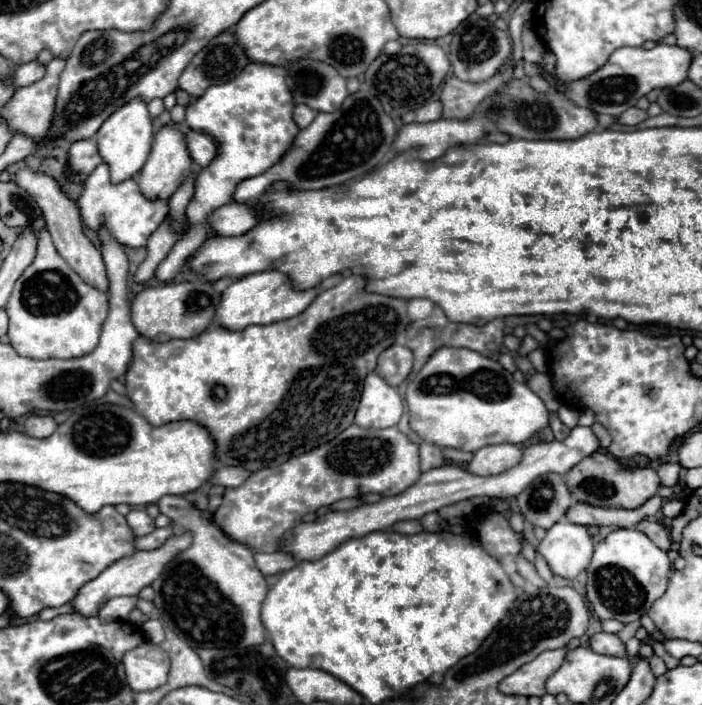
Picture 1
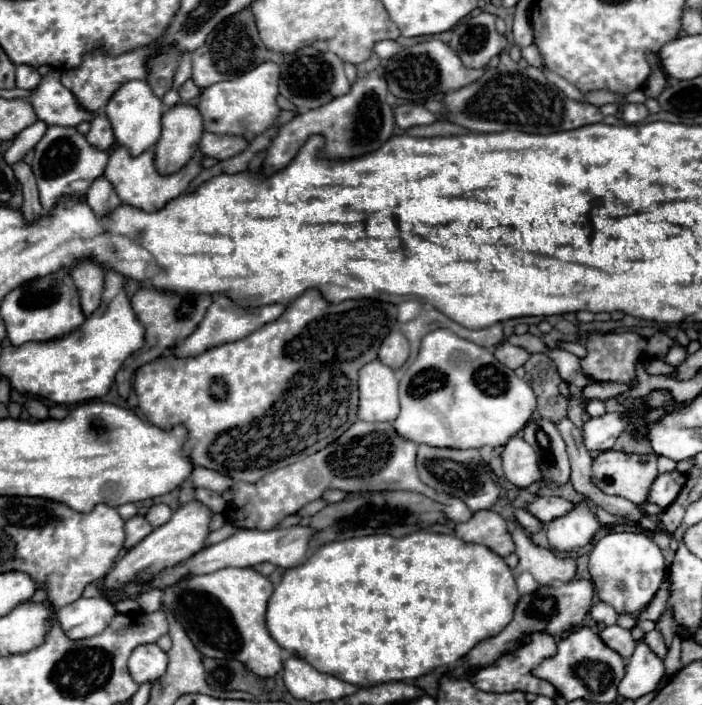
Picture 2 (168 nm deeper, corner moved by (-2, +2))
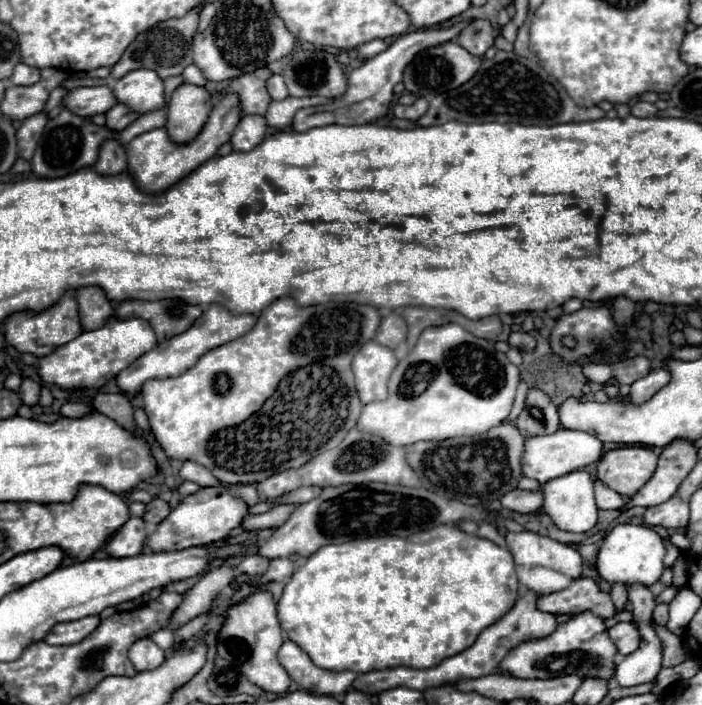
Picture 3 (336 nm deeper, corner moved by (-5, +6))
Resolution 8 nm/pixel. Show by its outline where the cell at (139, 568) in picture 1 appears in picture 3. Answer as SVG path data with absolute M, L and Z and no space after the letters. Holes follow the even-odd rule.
M203 487L197 493L181 499L181 503L169 513L169 517L163 519L149 535L147 543L153 551L181 551L195 545L217 543L223 541L235 527L239 527L247 513L249 505L241 497L233 495L227 487Z

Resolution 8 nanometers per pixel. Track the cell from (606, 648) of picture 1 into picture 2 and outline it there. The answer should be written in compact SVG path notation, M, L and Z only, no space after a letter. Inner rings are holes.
M620 625L604 627L604 629L600 631L600 639L602 639L610 649L614 649L616 653L620 653L624 659L628 659L628 657L634 653L634 647L636 647L630 631L622 629Z

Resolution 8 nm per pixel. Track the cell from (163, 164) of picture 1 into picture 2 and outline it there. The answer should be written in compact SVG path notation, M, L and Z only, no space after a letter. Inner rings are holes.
M176 105L162 117L162 135L154 147L158 173L178 173L198 151L202 117L192 105Z

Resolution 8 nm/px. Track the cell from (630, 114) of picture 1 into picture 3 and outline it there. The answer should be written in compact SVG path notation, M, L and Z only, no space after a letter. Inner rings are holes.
M637 101L633 107L631 107L631 115L635 117L651 117L657 113L657 107L653 103L645 103L645 101Z

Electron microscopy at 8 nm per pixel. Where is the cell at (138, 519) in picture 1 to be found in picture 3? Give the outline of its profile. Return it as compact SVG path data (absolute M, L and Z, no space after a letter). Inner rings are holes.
M131 517L105 545L109 557L133 557L143 553L147 539L145 521L141 517Z

